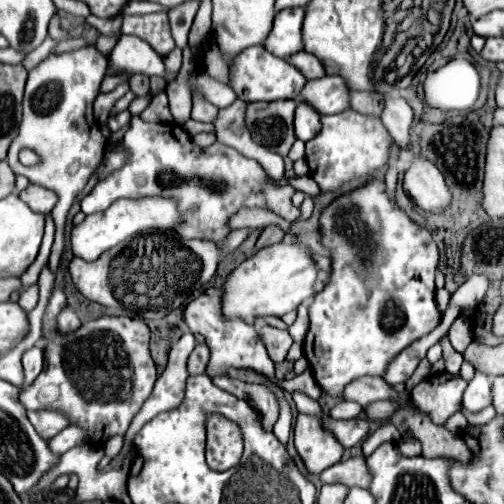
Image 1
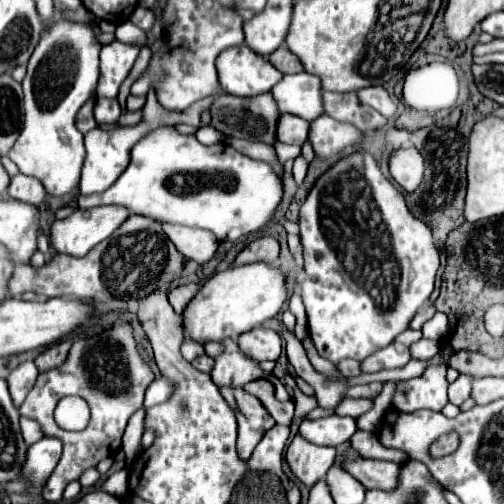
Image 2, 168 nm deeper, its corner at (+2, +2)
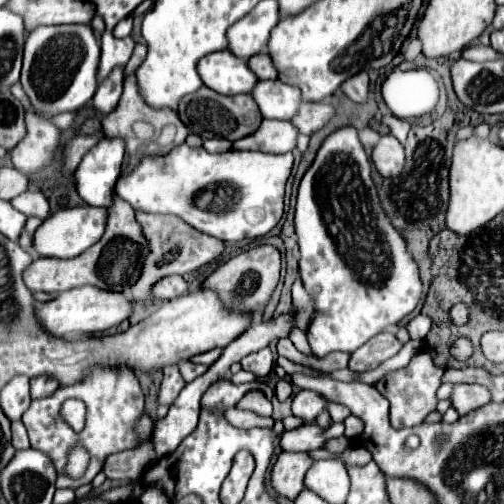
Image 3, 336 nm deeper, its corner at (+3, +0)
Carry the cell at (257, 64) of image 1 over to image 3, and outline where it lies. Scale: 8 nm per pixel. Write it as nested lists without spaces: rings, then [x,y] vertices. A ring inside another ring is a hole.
[[[229,49],[205,55],[205,59],[199,61],[197,71],[203,83],[209,89],[219,91],[221,95],[251,93],[253,87],[259,83],[257,75],[253,75],[247,61],[233,55]]]

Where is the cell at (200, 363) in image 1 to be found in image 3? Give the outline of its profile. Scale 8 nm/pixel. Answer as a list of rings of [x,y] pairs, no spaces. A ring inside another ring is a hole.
[[[181,361],[181,363],[179,363],[179,371],[181,371],[181,375],[183,375],[183,379],[185,379],[187,383],[193,381],[193,379],[197,379],[199,375],[203,375],[207,369],[209,369],[207,365],[195,365],[195,363],[191,363],[191,361]]]

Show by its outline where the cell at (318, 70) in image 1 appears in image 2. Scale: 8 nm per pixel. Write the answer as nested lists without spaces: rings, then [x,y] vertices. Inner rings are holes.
[[[282,45],[282,49],[276,49],[274,53],[268,55],[268,61],[280,71],[280,73],[302,73],[300,61]]]

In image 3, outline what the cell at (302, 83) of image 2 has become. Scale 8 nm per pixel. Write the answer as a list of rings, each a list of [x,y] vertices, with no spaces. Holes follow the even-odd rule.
[[[259,81],[253,89],[253,99],[257,101],[265,119],[293,119],[299,111],[301,91],[299,87],[275,81]]]

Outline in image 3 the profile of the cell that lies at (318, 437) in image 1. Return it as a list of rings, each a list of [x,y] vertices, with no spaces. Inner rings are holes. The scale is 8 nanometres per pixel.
[[[283,451],[273,467],[273,487],[279,495],[295,499],[305,489],[305,471],[315,463],[309,453]]]

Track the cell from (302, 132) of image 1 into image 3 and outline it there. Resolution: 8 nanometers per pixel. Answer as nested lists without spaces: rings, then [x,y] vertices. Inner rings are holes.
[[[263,119],[261,127],[255,135],[239,139],[233,143],[235,149],[247,151],[263,151],[263,153],[287,153],[297,147],[299,131],[293,127],[291,121],[269,121]]]

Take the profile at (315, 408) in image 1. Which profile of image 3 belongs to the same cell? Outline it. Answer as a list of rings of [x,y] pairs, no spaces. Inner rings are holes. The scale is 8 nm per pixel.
[[[305,423],[293,431],[285,431],[281,435],[281,447],[283,451],[315,451],[315,447],[323,447],[329,439],[341,437],[343,431],[343,423],[331,423],[327,429],[315,423]]]

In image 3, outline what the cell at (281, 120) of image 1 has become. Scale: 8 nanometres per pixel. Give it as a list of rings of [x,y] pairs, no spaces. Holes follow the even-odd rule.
[[[201,87],[199,91],[185,95],[185,99],[179,103],[179,117],[189,127],[189,131],[199,133],[203,139],[211,139],[215,135],[229,141],[237,141],[255,133],[263,121],[263,115],[257,111],[257,103],[251,99],[251,95],[227,97],[209,87]]]

